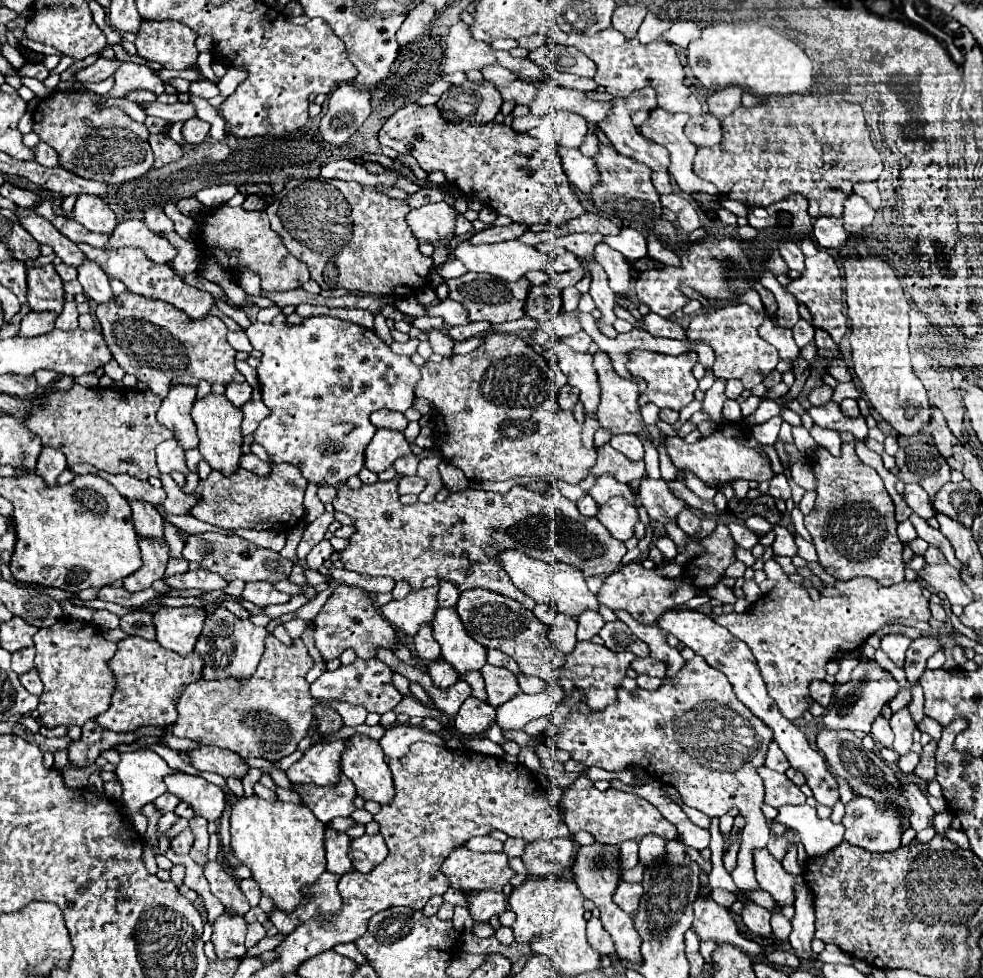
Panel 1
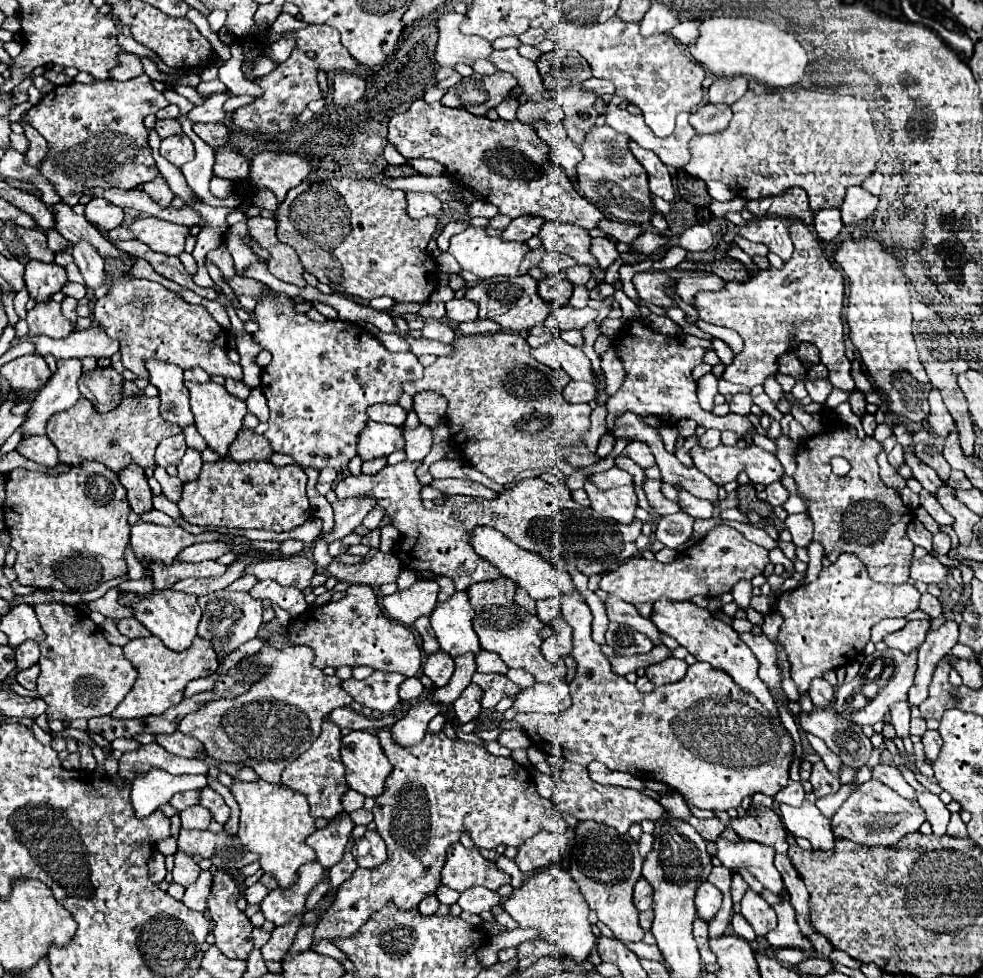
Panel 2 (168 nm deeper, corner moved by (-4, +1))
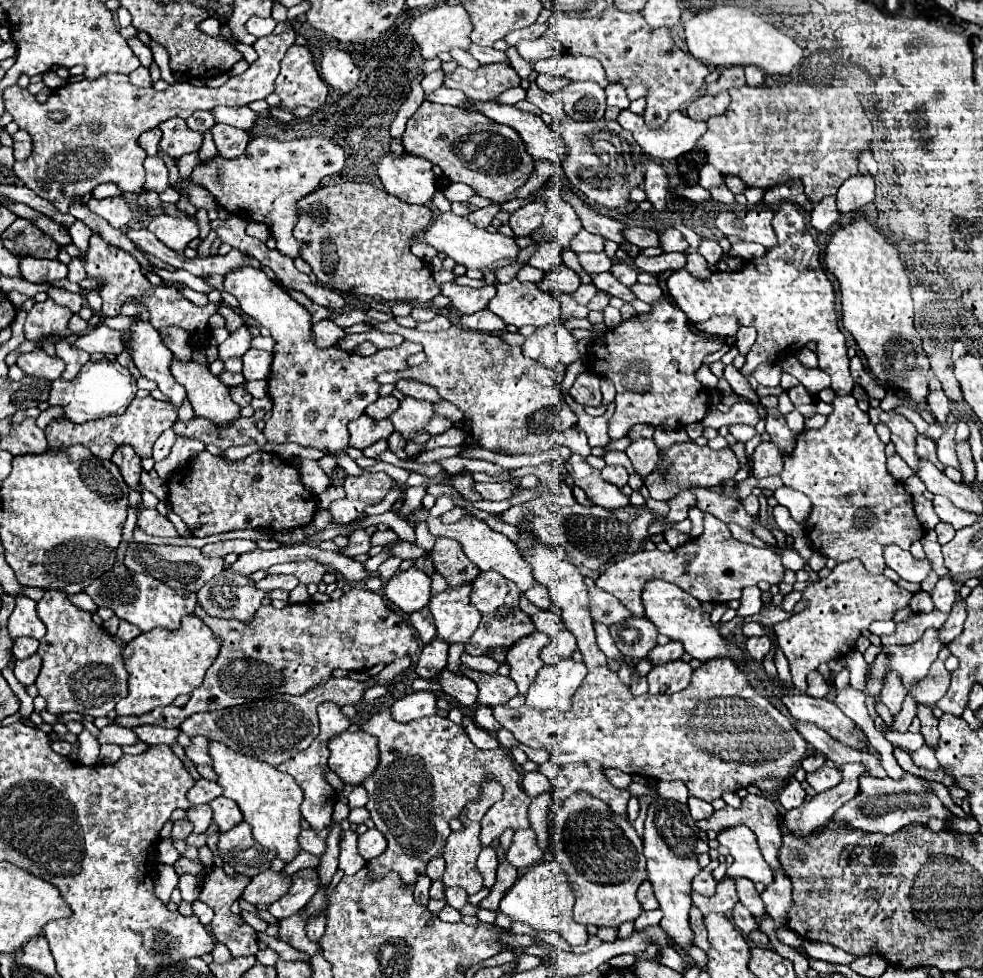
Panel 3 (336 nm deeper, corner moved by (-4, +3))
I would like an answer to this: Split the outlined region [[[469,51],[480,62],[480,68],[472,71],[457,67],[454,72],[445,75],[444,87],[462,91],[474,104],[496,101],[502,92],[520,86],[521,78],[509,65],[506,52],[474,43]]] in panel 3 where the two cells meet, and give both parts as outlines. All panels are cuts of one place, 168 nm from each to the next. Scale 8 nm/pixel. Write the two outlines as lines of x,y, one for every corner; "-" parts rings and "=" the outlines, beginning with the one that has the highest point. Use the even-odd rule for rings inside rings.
471,44
469,48
470,54
480,62
481,65
488,65
494,63
502,63
509,65
508,56
503,50
496,50
493,46
479,46
478,44
=
494,63
480,65
474,71
457,67
454,72
445,75
443,85
462,91
474,104
496,101
502,92
520,86
520,80
512,66

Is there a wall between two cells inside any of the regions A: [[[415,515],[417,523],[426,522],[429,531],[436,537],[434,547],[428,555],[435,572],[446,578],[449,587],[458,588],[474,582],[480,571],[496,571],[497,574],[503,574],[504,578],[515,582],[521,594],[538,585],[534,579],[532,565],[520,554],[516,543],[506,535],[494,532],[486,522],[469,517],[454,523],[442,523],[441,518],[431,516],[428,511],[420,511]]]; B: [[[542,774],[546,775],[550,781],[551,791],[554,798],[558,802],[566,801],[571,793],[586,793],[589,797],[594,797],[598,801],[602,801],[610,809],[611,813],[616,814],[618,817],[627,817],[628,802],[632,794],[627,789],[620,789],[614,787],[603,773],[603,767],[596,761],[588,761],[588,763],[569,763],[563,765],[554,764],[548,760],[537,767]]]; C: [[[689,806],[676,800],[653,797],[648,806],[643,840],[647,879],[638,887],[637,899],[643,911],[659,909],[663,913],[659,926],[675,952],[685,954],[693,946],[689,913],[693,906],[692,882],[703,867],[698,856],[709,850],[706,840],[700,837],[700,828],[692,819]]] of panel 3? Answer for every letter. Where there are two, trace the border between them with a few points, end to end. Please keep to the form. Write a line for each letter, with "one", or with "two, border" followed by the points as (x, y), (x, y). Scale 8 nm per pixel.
A: two, border (436, 537), (442, 536), (456, 540), (461, 545), (465, 555), (481, 570)
B: one
C: two, border (648, 879), (653, 894), (659, 908)

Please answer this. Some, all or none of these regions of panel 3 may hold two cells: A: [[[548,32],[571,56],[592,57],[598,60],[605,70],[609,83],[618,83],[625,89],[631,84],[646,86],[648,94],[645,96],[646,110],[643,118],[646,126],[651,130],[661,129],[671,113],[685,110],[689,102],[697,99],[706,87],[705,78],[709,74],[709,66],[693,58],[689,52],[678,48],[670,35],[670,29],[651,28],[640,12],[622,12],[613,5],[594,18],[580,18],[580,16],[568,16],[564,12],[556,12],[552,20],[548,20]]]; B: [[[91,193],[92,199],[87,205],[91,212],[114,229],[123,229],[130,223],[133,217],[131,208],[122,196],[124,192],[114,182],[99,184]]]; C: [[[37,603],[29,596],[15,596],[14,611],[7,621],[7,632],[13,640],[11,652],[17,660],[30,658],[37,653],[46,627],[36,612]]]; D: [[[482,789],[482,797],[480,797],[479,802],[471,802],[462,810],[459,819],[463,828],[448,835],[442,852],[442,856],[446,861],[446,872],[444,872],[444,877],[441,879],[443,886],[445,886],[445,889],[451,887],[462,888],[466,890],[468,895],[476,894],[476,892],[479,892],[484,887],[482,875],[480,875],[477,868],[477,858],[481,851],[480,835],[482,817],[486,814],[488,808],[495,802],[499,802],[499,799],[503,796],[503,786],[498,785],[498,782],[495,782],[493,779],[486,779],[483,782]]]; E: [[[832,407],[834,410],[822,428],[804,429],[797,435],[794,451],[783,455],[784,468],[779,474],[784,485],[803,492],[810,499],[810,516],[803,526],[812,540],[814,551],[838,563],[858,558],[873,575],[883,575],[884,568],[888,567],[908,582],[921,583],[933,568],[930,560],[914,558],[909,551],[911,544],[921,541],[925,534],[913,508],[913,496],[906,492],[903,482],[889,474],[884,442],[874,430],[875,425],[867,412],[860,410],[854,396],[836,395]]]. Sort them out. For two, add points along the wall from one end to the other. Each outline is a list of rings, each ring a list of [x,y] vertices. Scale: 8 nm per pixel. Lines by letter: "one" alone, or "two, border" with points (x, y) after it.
A: one
B: two, border (121, 196), (106, 197), (92, 198)
C: two, border (39, 640), (24, 635), (17, 637), (13, 641)
D: one
E: two, border (908, 550), (896, 544), (887, 545), (883, 549), (883, 560), (887, 566)

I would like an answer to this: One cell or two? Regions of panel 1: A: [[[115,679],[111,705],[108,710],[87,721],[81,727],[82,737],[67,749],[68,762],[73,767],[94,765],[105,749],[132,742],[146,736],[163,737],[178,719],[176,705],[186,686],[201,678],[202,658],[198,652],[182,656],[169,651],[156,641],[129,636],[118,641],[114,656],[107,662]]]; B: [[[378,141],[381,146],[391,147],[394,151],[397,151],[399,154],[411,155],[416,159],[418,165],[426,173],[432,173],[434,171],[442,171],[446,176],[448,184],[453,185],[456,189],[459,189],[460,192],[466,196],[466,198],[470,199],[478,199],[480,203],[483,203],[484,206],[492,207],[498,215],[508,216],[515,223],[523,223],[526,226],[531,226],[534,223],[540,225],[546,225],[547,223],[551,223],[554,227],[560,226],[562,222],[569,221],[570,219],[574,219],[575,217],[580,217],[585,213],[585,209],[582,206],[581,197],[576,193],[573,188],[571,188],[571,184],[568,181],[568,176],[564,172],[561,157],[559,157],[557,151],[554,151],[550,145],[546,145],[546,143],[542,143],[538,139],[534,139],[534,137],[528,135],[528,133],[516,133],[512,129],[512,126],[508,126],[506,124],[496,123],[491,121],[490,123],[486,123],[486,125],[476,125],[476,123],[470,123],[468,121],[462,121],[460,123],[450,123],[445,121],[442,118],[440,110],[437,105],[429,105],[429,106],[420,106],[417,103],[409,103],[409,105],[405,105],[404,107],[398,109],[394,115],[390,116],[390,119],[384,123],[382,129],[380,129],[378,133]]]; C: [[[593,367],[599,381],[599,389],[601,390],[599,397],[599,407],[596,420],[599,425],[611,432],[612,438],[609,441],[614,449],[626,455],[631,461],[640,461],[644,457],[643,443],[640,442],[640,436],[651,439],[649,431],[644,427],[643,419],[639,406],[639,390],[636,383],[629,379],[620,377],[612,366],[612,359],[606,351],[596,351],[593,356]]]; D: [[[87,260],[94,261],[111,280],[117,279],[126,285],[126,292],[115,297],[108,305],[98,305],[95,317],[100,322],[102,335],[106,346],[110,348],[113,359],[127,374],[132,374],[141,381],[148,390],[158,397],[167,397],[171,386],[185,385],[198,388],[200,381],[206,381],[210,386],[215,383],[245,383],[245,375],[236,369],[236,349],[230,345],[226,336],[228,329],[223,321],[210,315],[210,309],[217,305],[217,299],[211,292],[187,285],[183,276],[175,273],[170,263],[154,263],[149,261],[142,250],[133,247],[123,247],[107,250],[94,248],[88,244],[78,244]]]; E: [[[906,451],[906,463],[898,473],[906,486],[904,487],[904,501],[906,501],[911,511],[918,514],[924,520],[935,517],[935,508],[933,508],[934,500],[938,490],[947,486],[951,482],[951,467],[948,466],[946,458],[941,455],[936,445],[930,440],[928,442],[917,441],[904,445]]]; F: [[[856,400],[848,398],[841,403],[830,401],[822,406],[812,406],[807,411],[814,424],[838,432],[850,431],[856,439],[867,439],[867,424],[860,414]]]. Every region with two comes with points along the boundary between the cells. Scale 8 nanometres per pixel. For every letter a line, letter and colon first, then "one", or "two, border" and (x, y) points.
A: two, border (92, 720), (104, 728), (116, 732), (131, 732), (141, 726), (149, 725), (167, 730)
B: one
C: two, border (640, 435), (628, 432), (612, 436)
D: two, border (127, 290), (149, 298), (157, 298), (169, 302), (194, 319), (199, 319), (209, 314)
E: two, border (906, 484), (912, 481), (915, 482), (926, 493), (932, 504)
F: two, border (839, 403), (839, 408), (847, 416), (860, 416)

